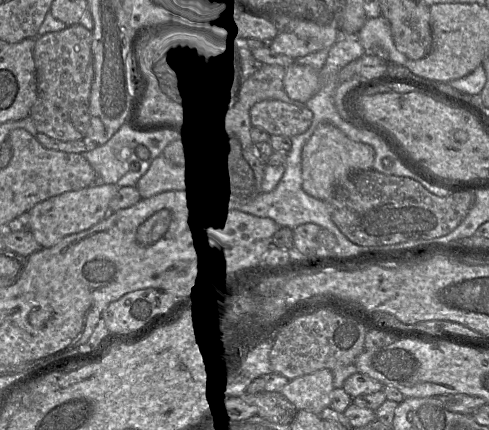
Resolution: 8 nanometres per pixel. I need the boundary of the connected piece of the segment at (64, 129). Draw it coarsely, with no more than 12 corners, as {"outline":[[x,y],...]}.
{"outline":[[92,30],[37,36],[39,133],[83,140],[69,120],[94,80]]}

